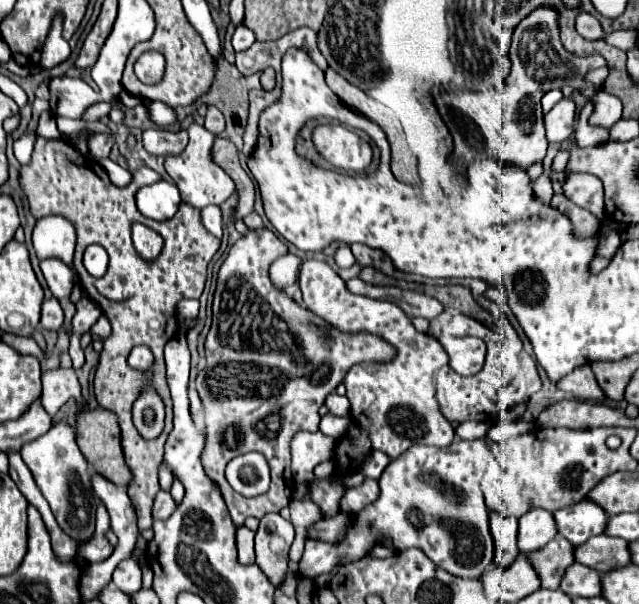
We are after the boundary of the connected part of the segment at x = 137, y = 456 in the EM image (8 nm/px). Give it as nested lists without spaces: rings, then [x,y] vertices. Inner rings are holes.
[[[37,137],[31,163],[21,167],[21,185],[27,193],[29,207],[35,219],[47,217],[47,215],[63,215],[75,225],[77,229],[77,249],[75,249],[75,261],[73,261],[75,271],[87,295],[103,307],[113,327],[111,337],[103,341],[103,351],[101,351],[97,373],[95,373],[95,397],[101,407],[119,415],[123,453],[133,473],[133,481],[129,483],[129,499],[137,513],[137,527],[139,527],[137,549],[139,551],[147,549],[147,541],[141,537],[141,531],[151,529],[153,525],[151,509],[153,509],[153,499],[159,491],[157,469],[159,469],[159,463],[163,461],[163,445],[165,445],[167,433],[173,429],[173,421],[165,423],[165,429],[157,439],[143,439],[139,435],[131,419],[131,407],[133,407],[133,401],[141,395],[147,379],[139,369],[131,369],[127,365],[127,357],[135,345],[147,345],[155,357],[155,379],[165,389],[163,347],[175,335],[179,327],[175,319],[175,305],[179,299],[185,299],[185,297],[193,297],[193,299],[201,297],[203,287],[205,287],[207,265],[217,253],[219,243],[221,243],[215,235],[211,235],[203,227],[199,211],[185,203],[181,203],[177,215],[169,221],[157,223],[157,221],[149,221],[147,217],[141,217],[135,205],[135,191],[159,179],[161,177],[149,167],[139,167],[133,173],[133,181],[127,187],[123,189],[115,187],[109,181],[107,171],[103,171],[103,167],[97,161],[89,159],[83,153],[77,153],[77,149],[73,149],[73,145],[69,145],[63,139],[45,139],[45,137]],[[133,221],[153,227],[165,239],[163,251],[155,263],[147,263],[137,255],[131,241]],[[85,243],[99,243],[101,247],[105,247],[107,253],[113,253],[113,267],[119,269],[119,299],[109,301],[95,289],[95,285],[91,285],[93,277],[83,267],[83,251],[87,247]]]

